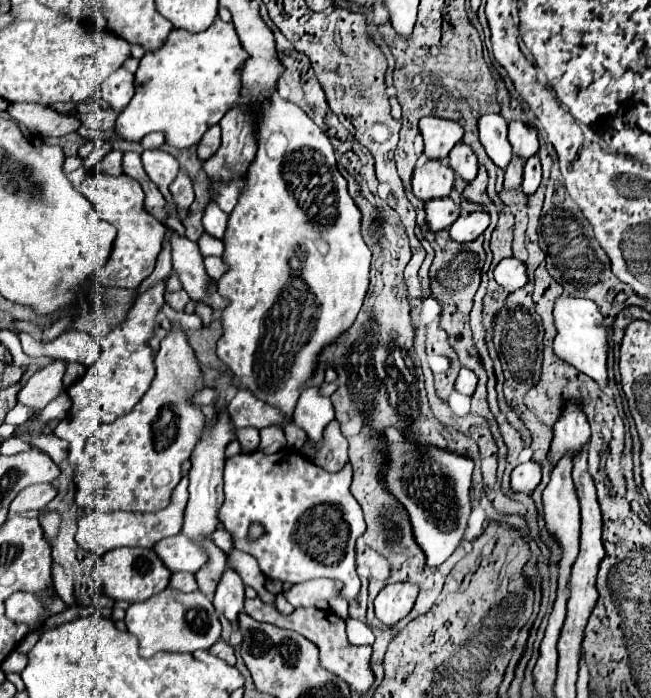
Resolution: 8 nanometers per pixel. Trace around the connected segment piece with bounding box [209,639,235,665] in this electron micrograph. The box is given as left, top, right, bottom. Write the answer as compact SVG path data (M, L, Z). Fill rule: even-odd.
M219 639L219 641L209 649L209 653L221 657L221 659L227 661L229 665L235 665L235 653L233 653L233 647L231 647L229 643L225 643L223 639Z

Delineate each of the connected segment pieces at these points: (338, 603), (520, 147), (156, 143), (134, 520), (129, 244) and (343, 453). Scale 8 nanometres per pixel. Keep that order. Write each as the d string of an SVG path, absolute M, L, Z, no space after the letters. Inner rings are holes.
M318 578L301 585L293 585L285 598L294 608L307 608L315 606L321 599L327 599L333 605L335 615L347 619L347 599L339 595L341 591L335 587L333 580Z
M509 121L509 143L513 147L513 153L521 159L529 159L539 151L537 131L523 121Z
M149 133L149 135L145 135L143 141L141 141L141 145L143 145L145 149L157 149L157 147L161 147L163 143L165 143L165 133Z
M183 477L181 483L173 491L173 501L169 507L157 513L127 513L127 511L115 511L115 513L87 513L77 519L77 543L83 549L89 549L103 557L107 551L117 547L153 547L157 541L177 535L183 527L183 511L187 505L187 483L189 479Z
M89 173L89 183L81 185L81 193L91 199L97 213L117 229L117 239L113 243L111 257L103 271L95 277L95 283L105 287L139 287L145 277L149 277L155 269L157 255L161 251L161 243L165 237L165 227L145 211L143 207L143 189L129 175L99 175Z
M331 421L323 433L323 447L317 455L317 465L325 467L327 471L339 471L349 463L347 457L347 439L339 431L339 423Z

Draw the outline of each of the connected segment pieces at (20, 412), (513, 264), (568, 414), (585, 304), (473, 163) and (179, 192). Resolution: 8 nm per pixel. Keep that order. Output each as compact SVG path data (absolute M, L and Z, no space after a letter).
M17 403L17 407L15 407L11 413L7 413L7 419L5 419L5 421L11 423L11 425L23 425L23 423L29 419L29 415L31 415L29 407Z
M509 257L503 259L497 267L495 267L495 281L505 287L509 293L515 289L521 289L527 283L527 271L525 271L525 263Z
M573 399L563 403L561 415L557 423L553 425L553 441L551 441L551 463L559 461L559 455L577 455L585 443L589 443L589 423L583 413L583 407L575 403Z
M559 297L555 303L555 327L557 337L553 343L553 349L559 357L563 357L567 363L577 367L581 373L589 375L599 389L607 387L607 329L603 327L603 317L595 303L587 299L573 299L573 297Z
M457 143L449 153L449 165L451 169L465 181L475 179L477 175L477 157L473 149L465 143Z
M179 171L177 179L171 183L171 195L177 207L187 209L193 203L193 181L185 171Z

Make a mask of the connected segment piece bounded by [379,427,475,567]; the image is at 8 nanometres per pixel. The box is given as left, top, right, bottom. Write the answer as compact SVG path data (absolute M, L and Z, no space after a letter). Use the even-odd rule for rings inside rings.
M397 427L385 429L385 465L381 467L381 481L389 495L393 495L407 511L413 539L425 553L425 563L437 567L461 543L471 513L471 473L473 459L455 451L419 445L409 441L409 433Z

